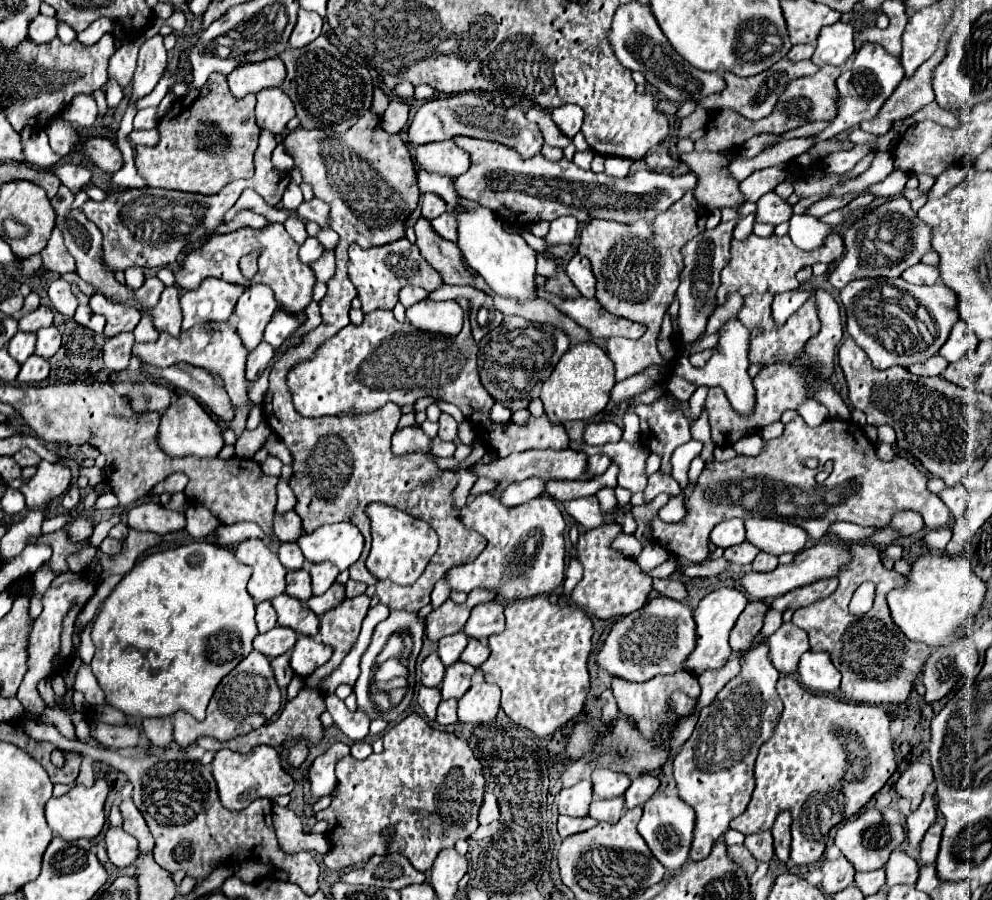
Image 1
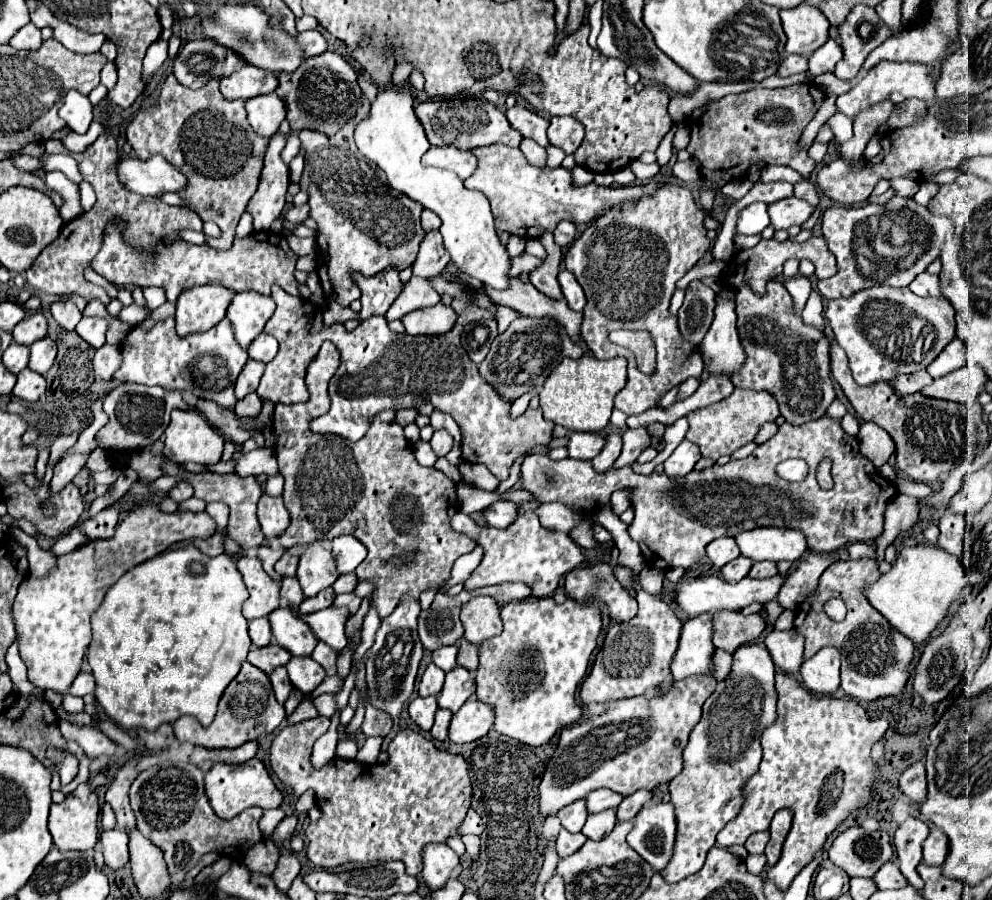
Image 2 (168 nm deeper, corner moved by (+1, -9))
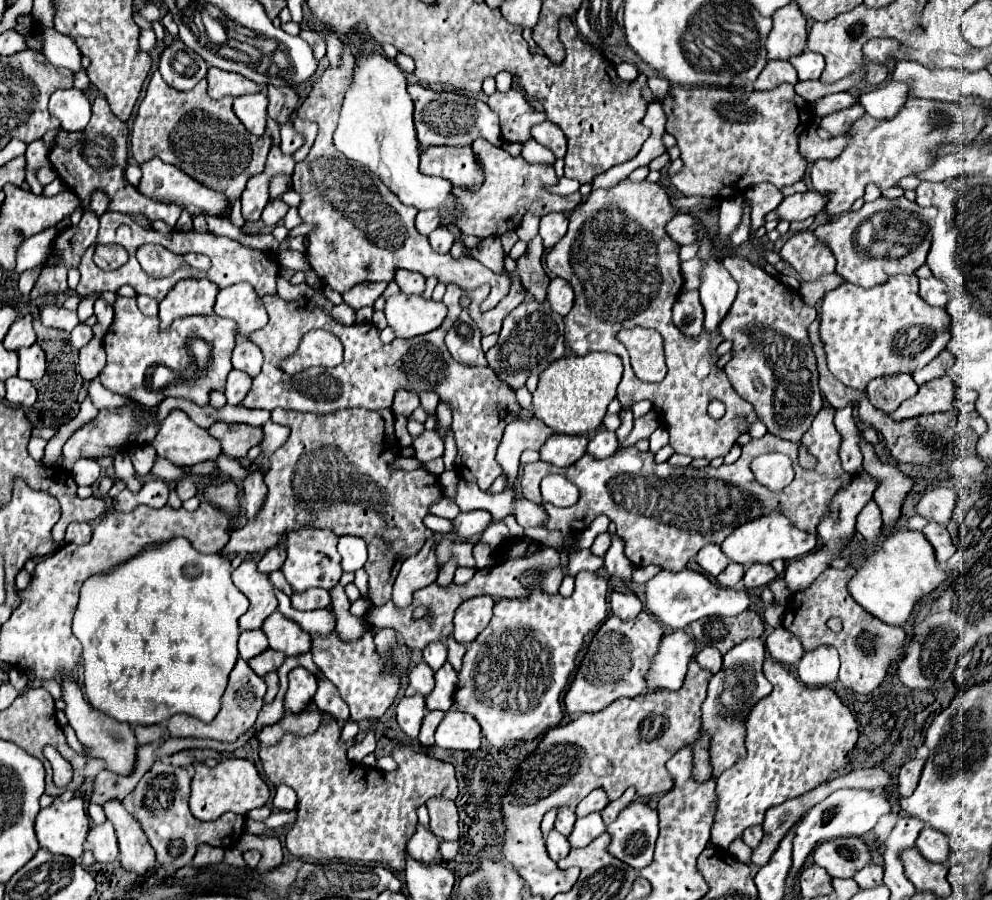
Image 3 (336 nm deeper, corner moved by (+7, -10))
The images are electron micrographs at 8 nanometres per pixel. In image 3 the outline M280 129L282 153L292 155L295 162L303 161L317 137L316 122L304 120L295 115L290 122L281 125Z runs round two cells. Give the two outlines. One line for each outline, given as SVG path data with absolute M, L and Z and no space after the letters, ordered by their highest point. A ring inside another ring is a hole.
M296 115L292 118L291 122L293 124L293 128L296 129L297 133L302 135L304 140L300 150L292 153L292 159L294 159L295 162L300 162L307 157L311 146L315 142L318 132L318 125L316 125L316 122L304 120L304 118L300 118Z
M292 122L284 123L280 126L280 149L285 155L292 155L294 151L298 151L304 142L302 135L297 133L293 128Z

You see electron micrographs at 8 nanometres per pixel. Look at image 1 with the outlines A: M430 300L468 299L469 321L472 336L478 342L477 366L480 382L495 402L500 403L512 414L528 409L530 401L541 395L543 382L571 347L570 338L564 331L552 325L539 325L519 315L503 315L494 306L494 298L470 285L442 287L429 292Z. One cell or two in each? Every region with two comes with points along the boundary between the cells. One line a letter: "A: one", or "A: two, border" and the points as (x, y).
A: two, border (503, 315), (499, 324), (488, 331), (479, 342)

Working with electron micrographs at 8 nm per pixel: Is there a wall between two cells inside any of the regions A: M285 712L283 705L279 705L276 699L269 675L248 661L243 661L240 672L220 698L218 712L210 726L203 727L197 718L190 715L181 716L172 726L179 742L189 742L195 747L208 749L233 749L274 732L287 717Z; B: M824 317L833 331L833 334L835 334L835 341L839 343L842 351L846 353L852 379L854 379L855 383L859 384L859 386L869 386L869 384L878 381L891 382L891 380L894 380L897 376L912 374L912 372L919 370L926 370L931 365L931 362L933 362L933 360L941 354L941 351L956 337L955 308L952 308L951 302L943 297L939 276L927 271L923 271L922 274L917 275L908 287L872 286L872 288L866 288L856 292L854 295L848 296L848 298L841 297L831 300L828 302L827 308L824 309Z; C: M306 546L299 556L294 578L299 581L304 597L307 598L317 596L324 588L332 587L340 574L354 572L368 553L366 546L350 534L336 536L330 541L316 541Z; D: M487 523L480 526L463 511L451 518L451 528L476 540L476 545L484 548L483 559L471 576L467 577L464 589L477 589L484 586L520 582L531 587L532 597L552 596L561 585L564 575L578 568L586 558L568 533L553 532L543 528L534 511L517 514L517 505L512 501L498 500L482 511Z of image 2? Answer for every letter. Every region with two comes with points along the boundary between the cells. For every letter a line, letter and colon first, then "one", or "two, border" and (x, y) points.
A: one
B: two, border (908, 286), (917, 295), (942, 297)
C: two, border (330, 540), (331, 554), (335, 560), (336, 569), (340, 573)
D: two, border (518, 515), (509, 525), (502, 528), (492, 527), (489, 524), (486, 525)

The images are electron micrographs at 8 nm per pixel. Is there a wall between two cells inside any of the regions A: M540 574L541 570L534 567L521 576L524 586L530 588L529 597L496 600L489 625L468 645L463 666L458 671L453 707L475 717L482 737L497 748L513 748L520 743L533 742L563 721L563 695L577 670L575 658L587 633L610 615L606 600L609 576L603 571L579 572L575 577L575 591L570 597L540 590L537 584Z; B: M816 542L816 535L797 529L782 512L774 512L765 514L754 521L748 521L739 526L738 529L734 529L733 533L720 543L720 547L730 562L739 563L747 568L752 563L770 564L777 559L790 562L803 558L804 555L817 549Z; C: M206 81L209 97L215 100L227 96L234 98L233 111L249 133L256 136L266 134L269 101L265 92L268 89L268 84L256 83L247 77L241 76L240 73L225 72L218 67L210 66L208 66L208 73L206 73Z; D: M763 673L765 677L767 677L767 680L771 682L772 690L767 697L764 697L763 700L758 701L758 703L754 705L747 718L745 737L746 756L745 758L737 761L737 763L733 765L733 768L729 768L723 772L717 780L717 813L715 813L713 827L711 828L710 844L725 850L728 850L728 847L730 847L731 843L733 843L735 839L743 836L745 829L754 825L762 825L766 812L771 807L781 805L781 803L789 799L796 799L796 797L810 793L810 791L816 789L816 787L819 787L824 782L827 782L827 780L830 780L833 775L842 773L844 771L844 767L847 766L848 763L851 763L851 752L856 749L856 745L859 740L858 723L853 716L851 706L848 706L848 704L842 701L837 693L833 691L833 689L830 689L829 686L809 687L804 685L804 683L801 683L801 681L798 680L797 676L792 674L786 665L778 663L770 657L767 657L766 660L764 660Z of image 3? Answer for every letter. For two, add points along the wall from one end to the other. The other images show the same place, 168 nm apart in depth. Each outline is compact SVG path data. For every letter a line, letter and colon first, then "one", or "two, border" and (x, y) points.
A: one
B: one
C: two, border (264, 93), (257, 91), (241, 94), (234, 98)
D: one

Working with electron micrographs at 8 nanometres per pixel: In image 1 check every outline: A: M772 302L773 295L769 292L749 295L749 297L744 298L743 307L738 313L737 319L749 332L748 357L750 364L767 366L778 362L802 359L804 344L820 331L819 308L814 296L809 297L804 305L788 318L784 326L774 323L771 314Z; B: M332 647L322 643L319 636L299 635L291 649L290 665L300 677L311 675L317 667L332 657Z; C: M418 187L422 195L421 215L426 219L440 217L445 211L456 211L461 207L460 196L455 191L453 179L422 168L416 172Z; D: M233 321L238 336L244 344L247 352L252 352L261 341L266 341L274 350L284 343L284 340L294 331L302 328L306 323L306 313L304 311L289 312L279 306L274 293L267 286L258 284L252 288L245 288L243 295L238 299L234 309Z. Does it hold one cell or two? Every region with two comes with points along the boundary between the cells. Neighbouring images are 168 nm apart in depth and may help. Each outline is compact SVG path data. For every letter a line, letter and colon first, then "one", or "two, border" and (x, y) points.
A: one
B: one
C: two, border (423, 193), (434, 192), (443, 200), (447, 209)
D: two, border (279, 306), (263, 330), (263, 339)

